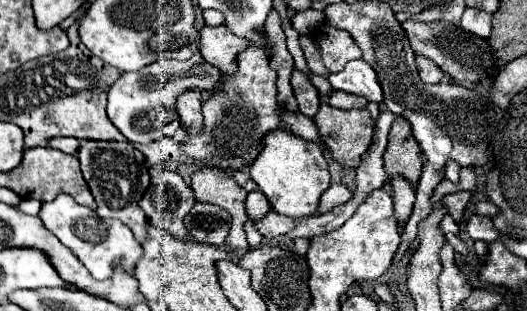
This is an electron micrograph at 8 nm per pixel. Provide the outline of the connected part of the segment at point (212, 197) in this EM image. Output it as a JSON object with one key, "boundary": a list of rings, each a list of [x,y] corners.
{"boundary":[[[202,167],[196,173],[192,173],[190,179],[192,179],[190,187],[194,191],[196,201],[218,205],[230,213],[232,225],[230,225],[226,245],[236,255],[248,253],[250,245],[248,245],[246,233],[244,233],[244,223],[248,221],[248,213],[244,209],[246,191],[228,173],[208,169],[208,167]]]}

